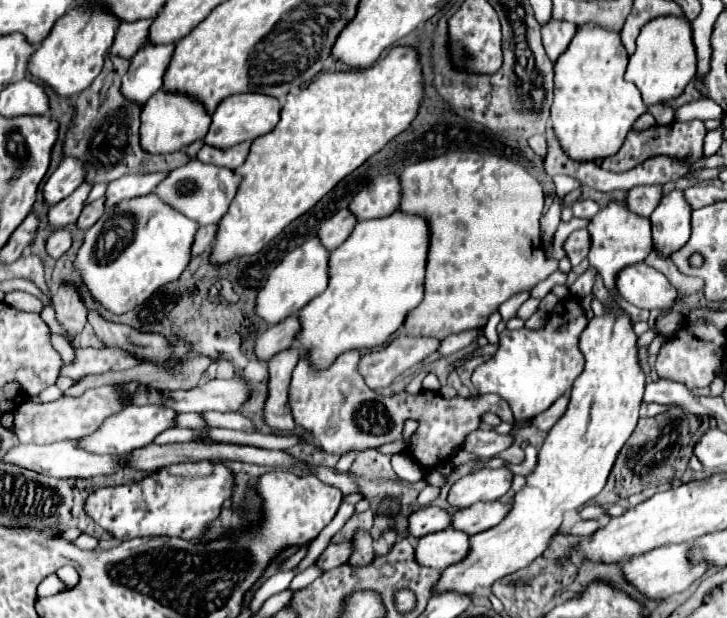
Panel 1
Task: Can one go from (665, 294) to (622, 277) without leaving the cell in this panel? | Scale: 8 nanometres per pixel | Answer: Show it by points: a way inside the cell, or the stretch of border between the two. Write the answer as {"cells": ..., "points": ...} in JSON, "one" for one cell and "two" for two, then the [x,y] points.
{"cells":"one","points":[[632,289]]}

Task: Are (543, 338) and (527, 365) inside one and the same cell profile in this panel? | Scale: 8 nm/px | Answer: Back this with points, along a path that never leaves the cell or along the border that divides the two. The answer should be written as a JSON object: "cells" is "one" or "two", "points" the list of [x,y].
{"cells":"one","points":[[545,361]]}

